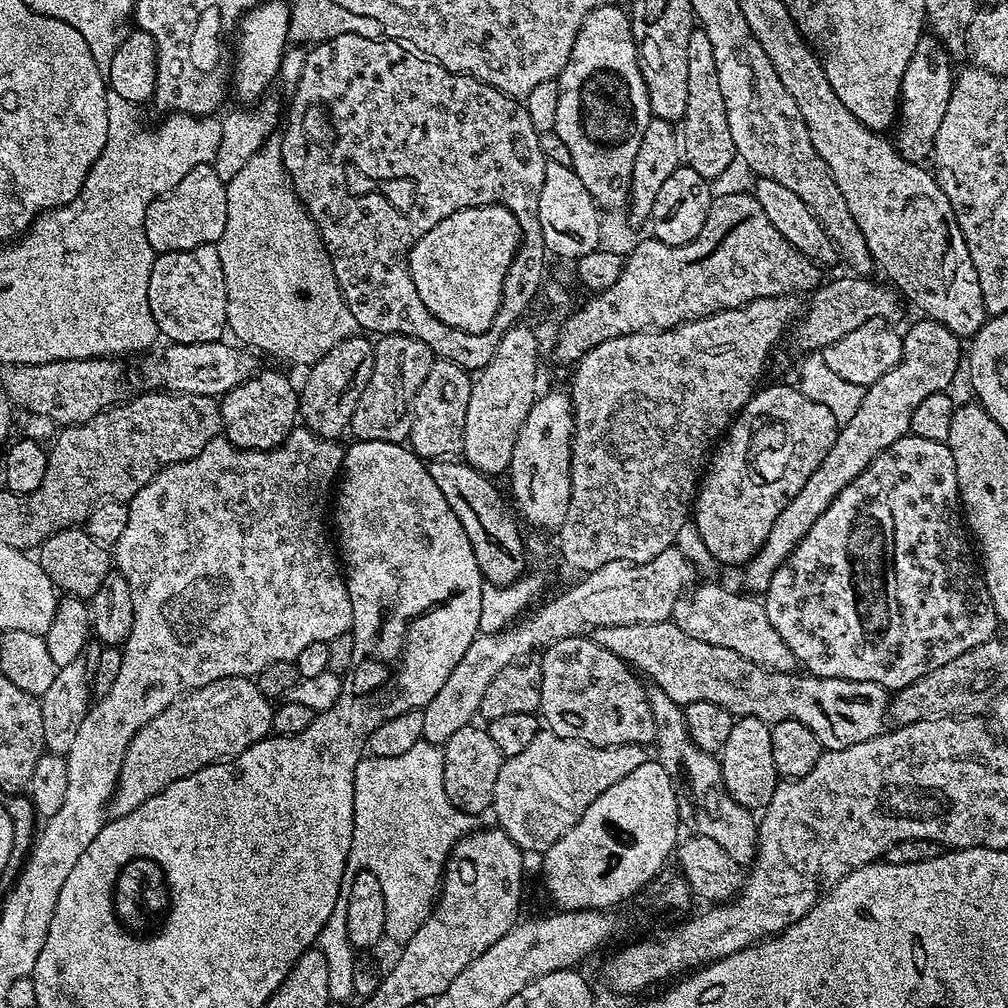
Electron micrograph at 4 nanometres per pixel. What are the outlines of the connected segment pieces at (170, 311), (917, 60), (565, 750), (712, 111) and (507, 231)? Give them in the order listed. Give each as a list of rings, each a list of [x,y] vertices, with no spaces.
[[[203,244],[194,246],[190,250],[159,253],[150,270],[148,301],[150,314],[154,314],[157,333],[163,339],[165,336],[165,341],[174,344],[193,344],[194,342],[224,340],[228,332],[226,278],[222,274],[222,258],[218,258],[216,244]]]
[[[924,34],[918,46],[914,46],[914,54],[910,54],[906,74],[902,74],[894,147],[902,159],[911,164],[923,165],[932,155],[934,138],[938,134],[938,126],[942,126],[942,118],[946,118],[946,106],[952,93],[954,67],[951,63],[949,52],[936,36]]]
[[[542,730],[522,754],[514,754],[501,763],[491,806],[491,811],[496,812],[495,823],[525,853],[543,854],[576,825],[586,806],[602,790],[610,790],[614,782],[649,760],[649,753],[644,752],[647,751],[642,744],[599,748]]]
[[[703,30],[690,34],[690,46],[686,46],[686,110],[682,121],[682,156],[687,167],[698,170],[702,178],[715,181],[732,160],[737,159],[734,138],[730,138],[730,122],[726,122],[726,102],[722,102],[722,89],[718,87],[718,66],[714,63],[714,50],[710,38]]]
[[[500,204],[455,211],[411,248],[408,269],[418,296],[444,325],[464,333],[485,333],[497,317],[506,272],[515,263],[523,238],[520,220]]]

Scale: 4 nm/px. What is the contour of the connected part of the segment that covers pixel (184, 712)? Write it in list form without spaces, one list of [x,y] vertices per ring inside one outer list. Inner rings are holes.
[[[246,676],[218,678],[218,682],[210,682],[192,692],[184,693],[173,704],[166,706],[162,714],[150,718],[150,722],[146,722],[146,726],[142,726],[142,730],[138,730],[138,734],[130,742],[126,758],[122,760],[116,788],[108,802],[108,812],[113,817],[130,814],[130,810],[142,806],[146,798],[154,798],[154,794],[166,790],[166,786],[206,766],[227,762],[242,754],[251,744],[257,744],[272,732],[273,707],[273,701],[265,698],[262,690],[258,690],[255,679]]]

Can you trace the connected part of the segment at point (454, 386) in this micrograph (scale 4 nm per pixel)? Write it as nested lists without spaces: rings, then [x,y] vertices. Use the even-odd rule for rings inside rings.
[[[437,359],[430,366],[430,374],[418,386],[418,394],[414,394],[412,399],[412,425],[407,443],[413,452],[421,460],[427,462],[430,460],[442,460],[455,457],[464,451],[464,427],[466,426],[466,405],[470,402],[470,390],[472,389],[473,377],[469,369],[458,366],[449,360]]]

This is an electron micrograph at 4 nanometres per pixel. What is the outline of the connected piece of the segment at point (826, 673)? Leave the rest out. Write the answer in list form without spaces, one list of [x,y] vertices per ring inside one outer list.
[[[909,434],[898,438],[898,442],[882,450],[882,454],[878,454],[878,458],[874,458],[874,462],[870,462],[870,466],[866,466],[866,470],[862,470],[862,474],[858,474],[858,478],[854,478],[854,482],[850,482],[850,486],[846,486],[846,490],[842,490],[842,494],[838,494],[838,498],[834,498],[830,506],[826,506],[822,516],[800,539],[790,558],[786,558],[782,566],[778,566],[774,578],[770,578],[767,592],[763,593],[762,603],[766,618],[770,618],[770,626],[774,626],[774,630],[778,630],[781,635],[782,642],[790,646],[797,665],[805,673],[822,678],[878,682],[889,690],[910,686],[918,682],[918,678],[938,670],[938,666],[946,666],[946,662],[958,658],[958,654],[966,654],[974,650],[974,646],[982,646],[982,642],[993,639],[997,635],[998,627],[994,602],[990,598],[990,590],[984,581],[978,556],[966,527],[954,454],[948,449],[947,443]]]

